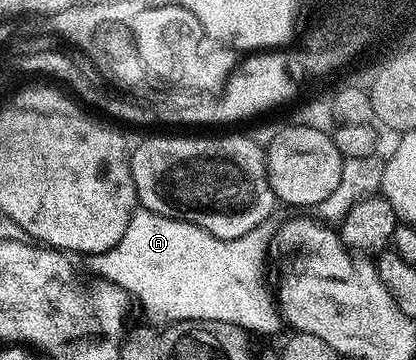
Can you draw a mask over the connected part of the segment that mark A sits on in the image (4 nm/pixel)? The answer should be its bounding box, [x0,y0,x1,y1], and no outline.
[88,209,283,336]

